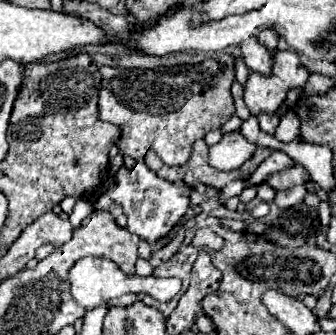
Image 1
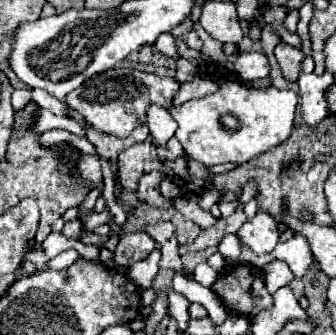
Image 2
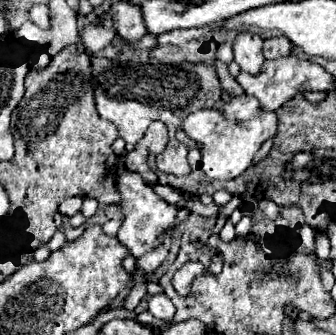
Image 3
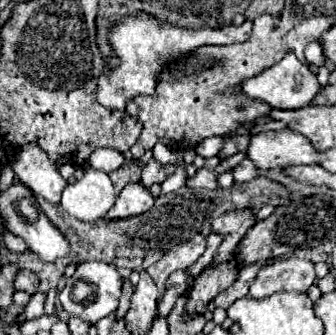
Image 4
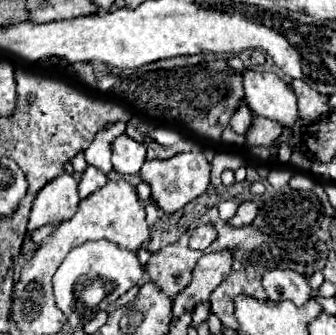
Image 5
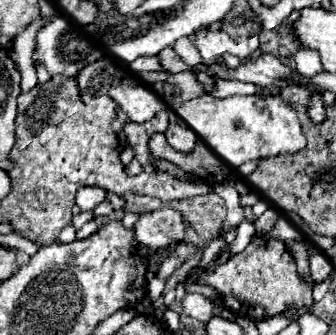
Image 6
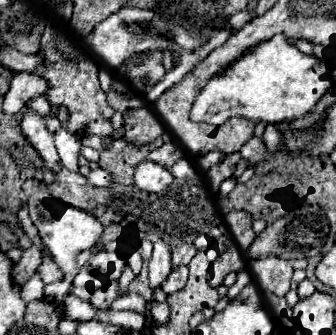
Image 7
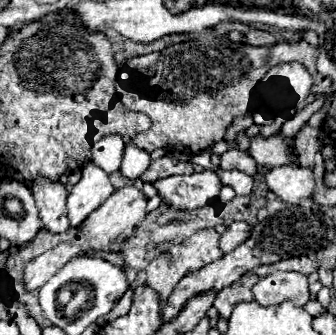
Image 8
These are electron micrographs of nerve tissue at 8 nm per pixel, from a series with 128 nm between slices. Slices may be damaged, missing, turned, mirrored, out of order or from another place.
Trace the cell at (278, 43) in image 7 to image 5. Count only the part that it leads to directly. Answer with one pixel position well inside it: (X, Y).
(266, 95)

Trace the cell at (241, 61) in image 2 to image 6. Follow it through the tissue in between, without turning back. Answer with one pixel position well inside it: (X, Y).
(265, 73)

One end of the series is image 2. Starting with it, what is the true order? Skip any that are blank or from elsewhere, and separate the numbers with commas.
2, 6, 3, 1, 5, 8, 4, 7

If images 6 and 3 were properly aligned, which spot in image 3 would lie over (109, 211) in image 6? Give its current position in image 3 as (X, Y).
(89, 225)

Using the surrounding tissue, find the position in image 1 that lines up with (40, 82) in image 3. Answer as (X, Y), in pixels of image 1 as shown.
(36, 94)

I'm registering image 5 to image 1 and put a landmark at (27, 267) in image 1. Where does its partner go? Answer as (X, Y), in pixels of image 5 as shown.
(32, 251)

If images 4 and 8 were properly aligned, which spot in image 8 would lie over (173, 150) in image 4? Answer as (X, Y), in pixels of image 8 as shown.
(182, 153)

